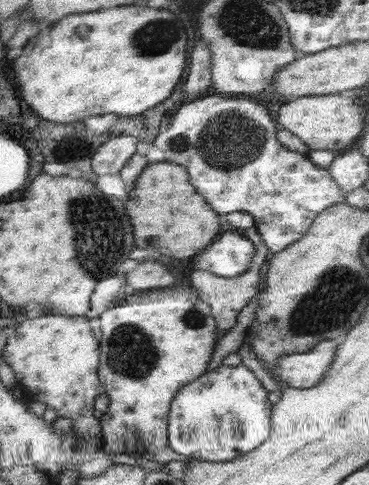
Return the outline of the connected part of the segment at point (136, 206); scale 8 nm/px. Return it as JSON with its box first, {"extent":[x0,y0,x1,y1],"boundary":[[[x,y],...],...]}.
{"extent":[128,162,220,258],"boundary":[[[175,162],[150,163],[139,176],[128,202],[128,216],[136,226],[138,246],[154,246],[158,252],[174,258],[190,258],[210,247],[220,234],[218,215],[192,184],[188,169]]]}

